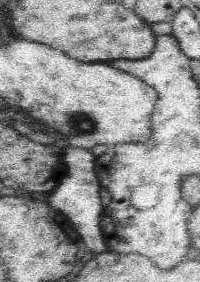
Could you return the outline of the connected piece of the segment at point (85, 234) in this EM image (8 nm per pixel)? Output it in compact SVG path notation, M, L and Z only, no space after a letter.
M64 147L63 148L63 163L68 168L68 174L60 184L51 191L49 196L49 205L56 210L61 211L67 216L67 219L74 226L74 230L81 236L81 242L86 244L90 250L96 253L107 250L104 235L99 228L99 220L104 212L104 206L100 202L100 186L98 177L94 172L94 160L97 156L90 153L90 150L80 147Z

